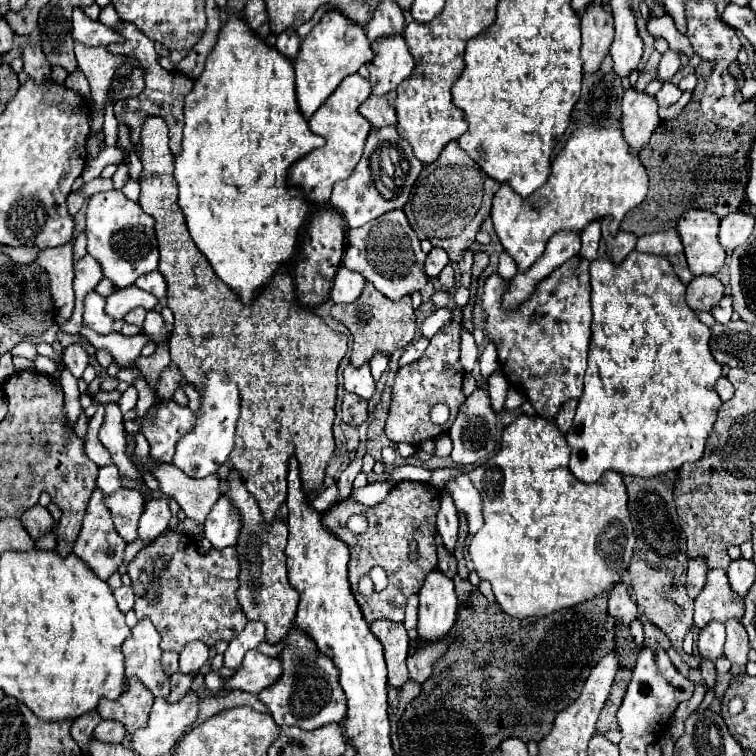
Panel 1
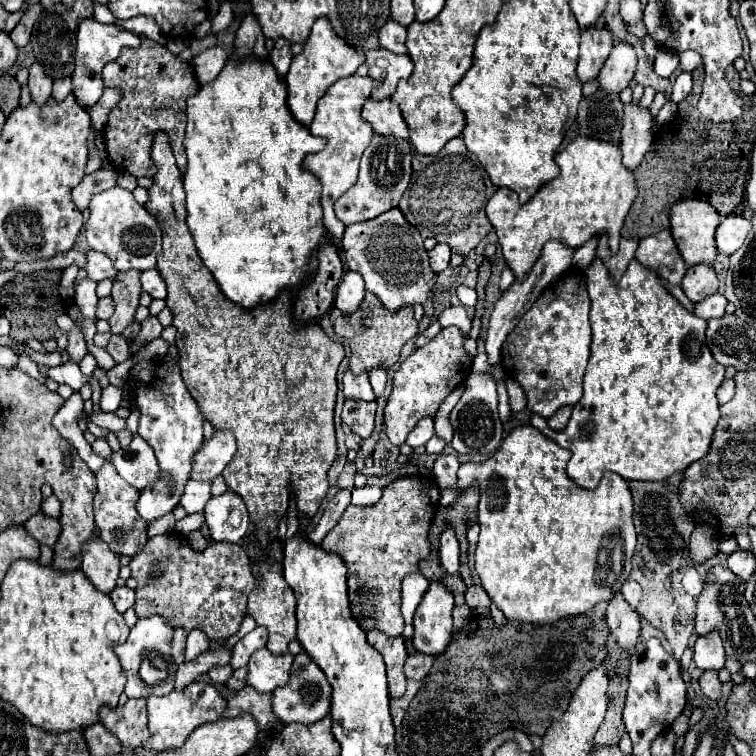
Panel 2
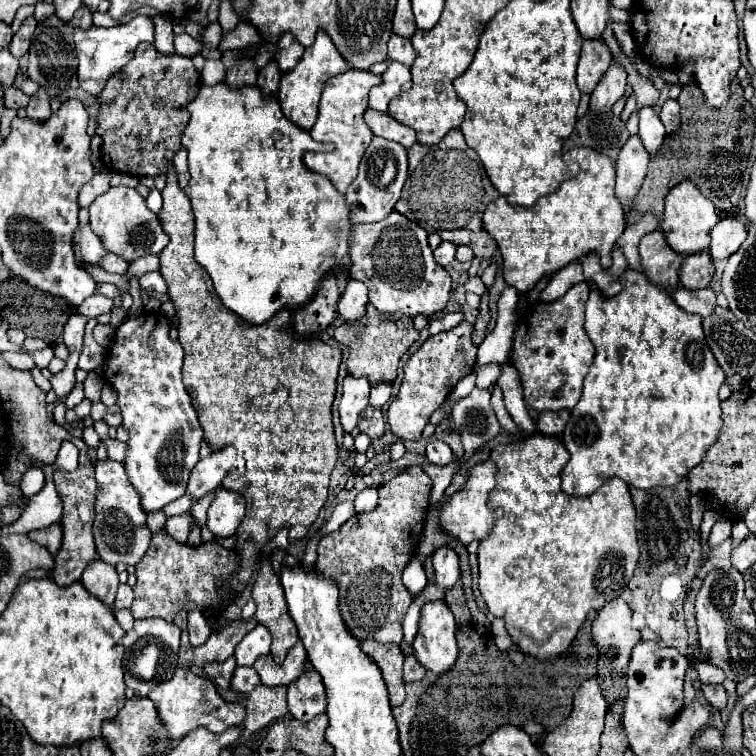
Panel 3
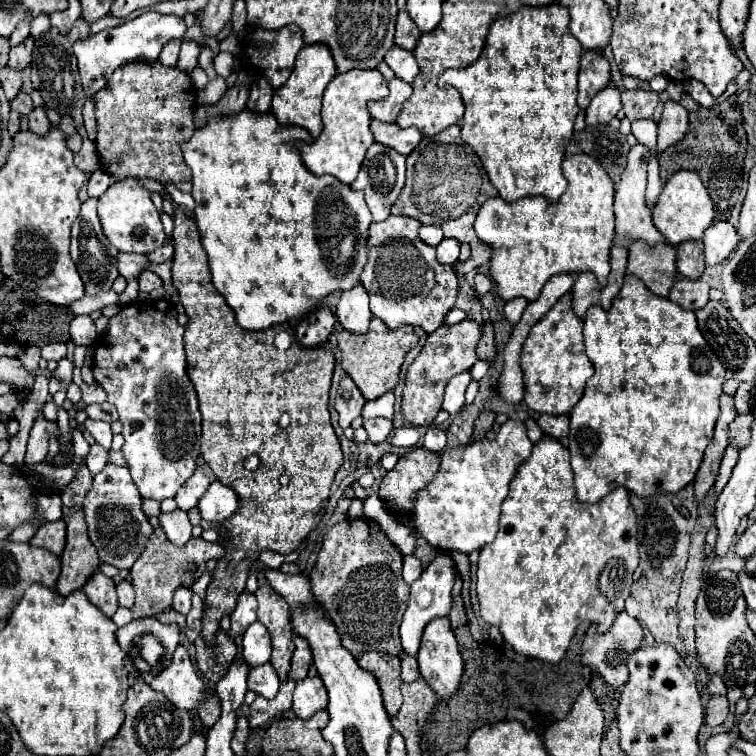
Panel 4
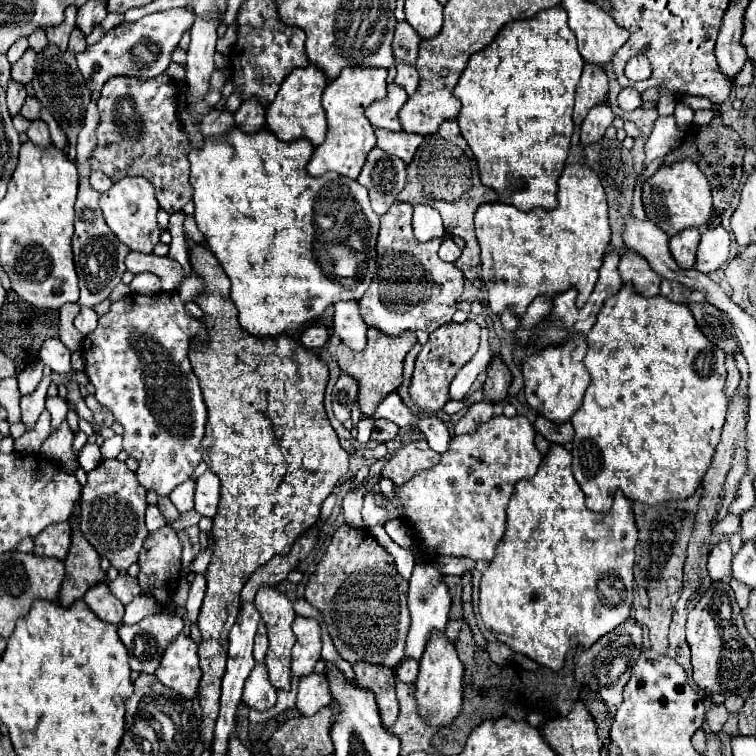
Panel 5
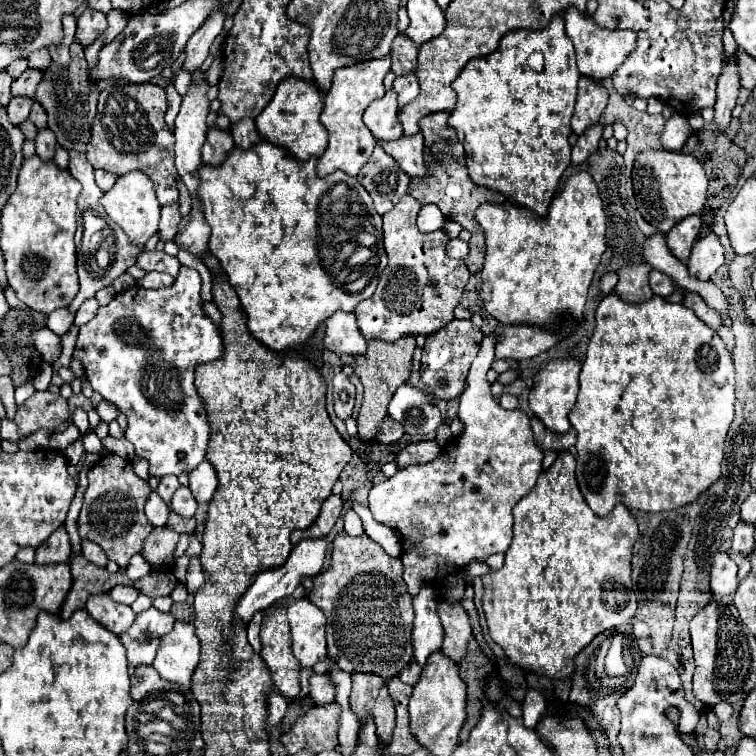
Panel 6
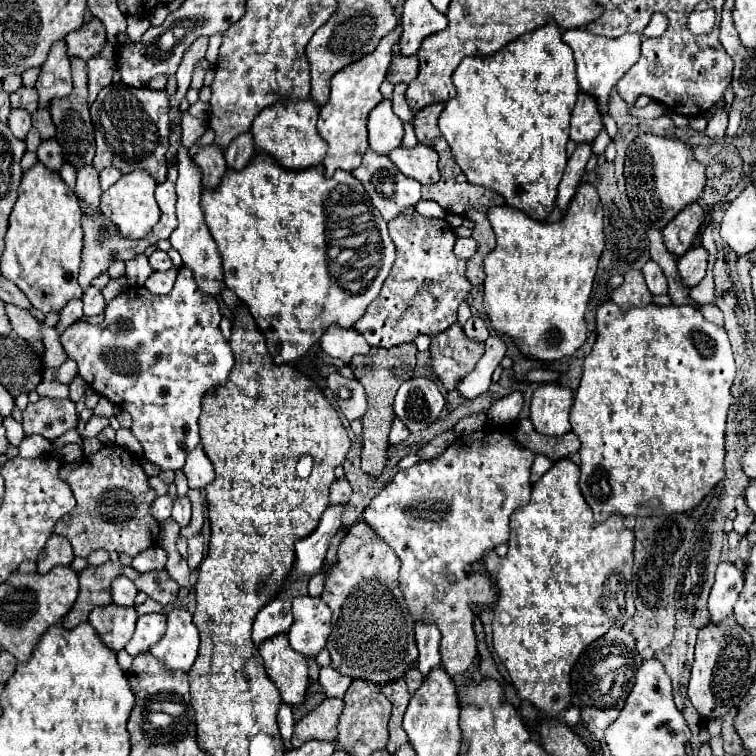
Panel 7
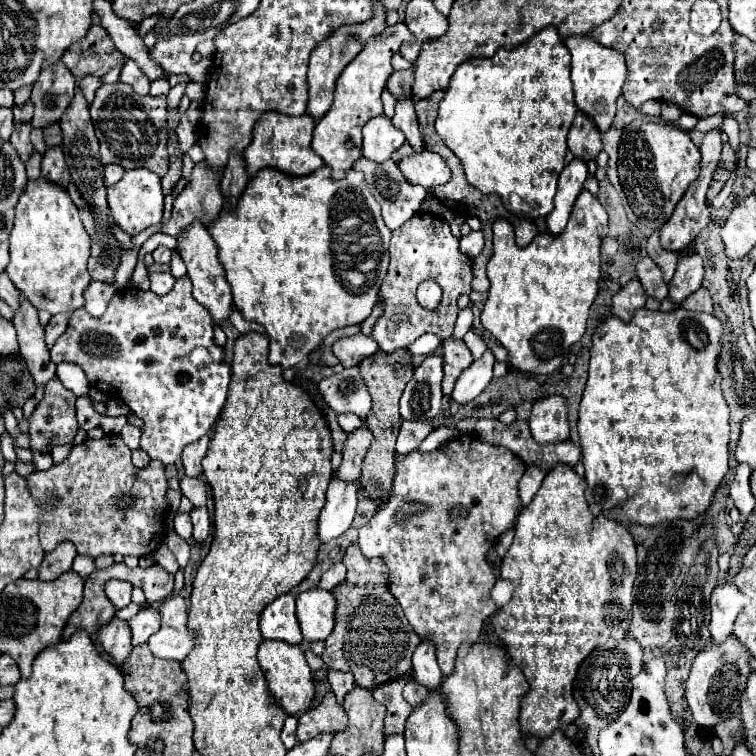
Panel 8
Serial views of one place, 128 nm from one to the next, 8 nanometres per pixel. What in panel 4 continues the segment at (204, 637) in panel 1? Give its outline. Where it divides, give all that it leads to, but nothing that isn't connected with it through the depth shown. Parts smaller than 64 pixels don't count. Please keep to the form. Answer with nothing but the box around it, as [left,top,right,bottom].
[130,526,226,620]

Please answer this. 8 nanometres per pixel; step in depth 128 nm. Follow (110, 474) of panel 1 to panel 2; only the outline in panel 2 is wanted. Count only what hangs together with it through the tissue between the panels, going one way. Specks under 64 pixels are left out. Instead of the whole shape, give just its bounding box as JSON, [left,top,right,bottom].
[54,392,104,472]

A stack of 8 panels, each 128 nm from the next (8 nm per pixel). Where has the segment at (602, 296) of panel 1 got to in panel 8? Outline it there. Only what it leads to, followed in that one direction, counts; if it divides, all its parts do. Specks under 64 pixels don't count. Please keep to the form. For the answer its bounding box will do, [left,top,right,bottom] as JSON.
[578,308,730,526]

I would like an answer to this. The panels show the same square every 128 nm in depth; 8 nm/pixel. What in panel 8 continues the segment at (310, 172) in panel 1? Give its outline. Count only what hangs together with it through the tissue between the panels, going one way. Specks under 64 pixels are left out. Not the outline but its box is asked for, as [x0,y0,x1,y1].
[312,22,412,178]

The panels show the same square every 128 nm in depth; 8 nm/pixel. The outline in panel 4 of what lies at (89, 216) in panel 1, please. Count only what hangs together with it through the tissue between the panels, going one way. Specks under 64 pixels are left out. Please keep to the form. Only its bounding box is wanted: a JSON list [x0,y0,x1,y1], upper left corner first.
[98,178,168,254]

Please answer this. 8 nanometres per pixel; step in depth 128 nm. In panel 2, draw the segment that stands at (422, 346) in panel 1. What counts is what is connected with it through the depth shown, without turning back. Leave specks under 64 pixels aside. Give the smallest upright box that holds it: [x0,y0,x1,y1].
[414,322,440,348]

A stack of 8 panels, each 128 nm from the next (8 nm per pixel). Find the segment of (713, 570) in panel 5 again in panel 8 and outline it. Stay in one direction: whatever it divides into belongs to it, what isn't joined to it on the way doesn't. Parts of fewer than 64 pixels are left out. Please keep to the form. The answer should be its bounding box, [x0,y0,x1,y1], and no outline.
[708,574,744,644]

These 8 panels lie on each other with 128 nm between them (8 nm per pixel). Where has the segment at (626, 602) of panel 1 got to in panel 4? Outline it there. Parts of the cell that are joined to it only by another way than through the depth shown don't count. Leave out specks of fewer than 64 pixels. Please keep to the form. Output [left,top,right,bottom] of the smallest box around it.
[582,612,642,690]

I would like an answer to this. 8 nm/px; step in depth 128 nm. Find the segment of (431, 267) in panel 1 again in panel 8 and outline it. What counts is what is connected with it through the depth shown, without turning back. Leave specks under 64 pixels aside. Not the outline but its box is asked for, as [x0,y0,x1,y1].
[460,230,484,258]

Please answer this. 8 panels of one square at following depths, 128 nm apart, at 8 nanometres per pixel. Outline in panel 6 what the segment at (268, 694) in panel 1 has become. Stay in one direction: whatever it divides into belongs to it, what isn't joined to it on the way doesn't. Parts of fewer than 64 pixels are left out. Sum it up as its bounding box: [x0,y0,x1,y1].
[310,674,334,706]

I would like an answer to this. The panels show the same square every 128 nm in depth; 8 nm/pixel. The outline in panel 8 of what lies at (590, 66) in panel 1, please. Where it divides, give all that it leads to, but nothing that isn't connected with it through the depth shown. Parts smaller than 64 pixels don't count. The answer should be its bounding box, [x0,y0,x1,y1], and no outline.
[568,112,602,160]

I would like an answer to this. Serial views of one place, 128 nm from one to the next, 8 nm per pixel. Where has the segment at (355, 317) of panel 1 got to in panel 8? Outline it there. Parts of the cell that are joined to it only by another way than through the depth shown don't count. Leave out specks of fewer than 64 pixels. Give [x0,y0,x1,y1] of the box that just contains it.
[358,348,414,504]

